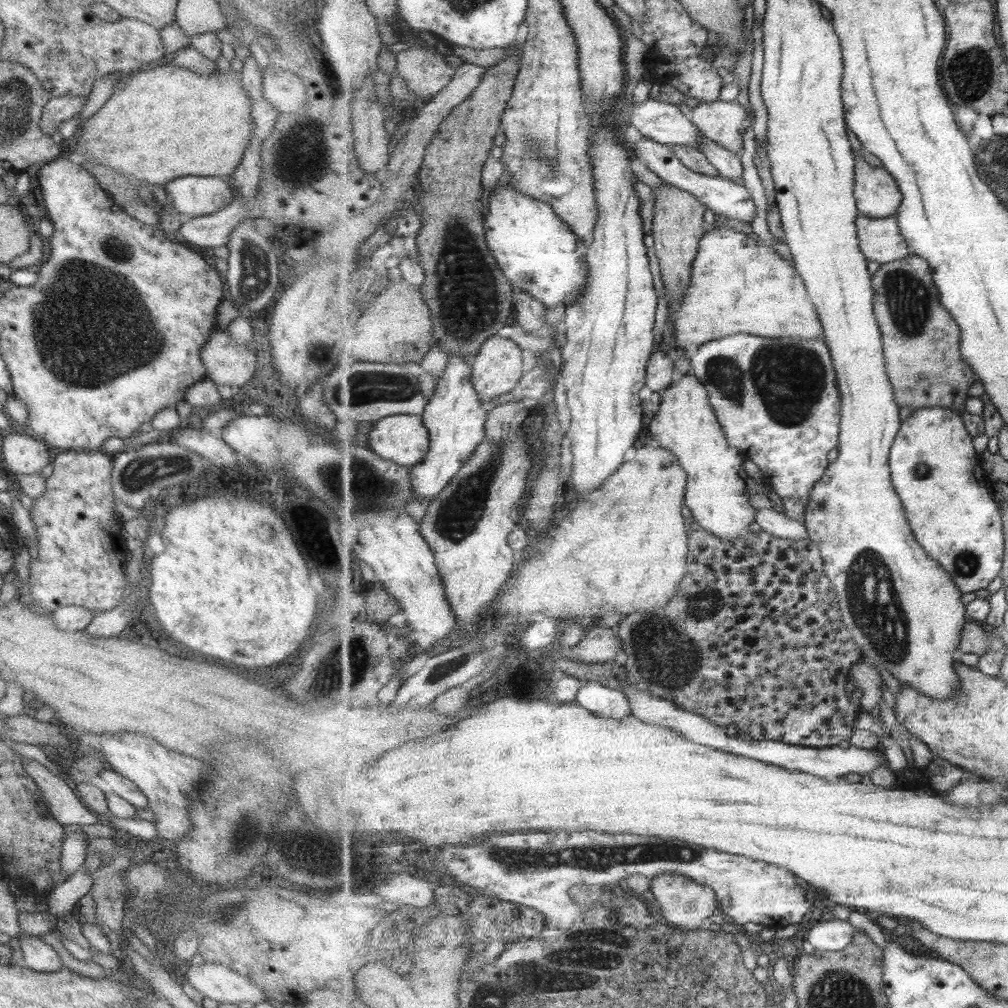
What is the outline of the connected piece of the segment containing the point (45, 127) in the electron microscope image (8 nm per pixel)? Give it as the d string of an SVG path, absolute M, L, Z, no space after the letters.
M55 96L45 103L38 122L38 127L43 134L51 136L58 132L58 126L61 122L73 118L82 110L87 96Z

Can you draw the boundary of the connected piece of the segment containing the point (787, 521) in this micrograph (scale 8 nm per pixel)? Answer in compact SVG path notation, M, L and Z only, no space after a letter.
M771 508L758 509L756 522L760 528L781 538L801 540L809 536L805 523L789 518L786 513Z

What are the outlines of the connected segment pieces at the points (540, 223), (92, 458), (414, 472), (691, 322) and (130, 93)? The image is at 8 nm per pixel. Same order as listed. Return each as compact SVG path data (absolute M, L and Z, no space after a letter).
M509 182L504 186L495 183L495 189L488 197L489 212L485 216L485 238L493 256L499 261L513 288L519 287L533 295L548 309L565 309L572 305L583 293L588 279L588 265L586 271L581 271L585 261L585 249L582 249L580 239L556 213L554 208L542 200L526 195Z
M103 451L56 452L52 473L44 478L45 492L28 510L38 543L37 558L27 566L30 598L50 612L65 605L111 610L120 602L127 581L122 520L113 507L110 483L112 456Z
M462 355L451 357L450 365L436 385L436 391L422 415L425 427L429 430L430 450L423 462L410 467L410 474L413 492L426 508L451 484L461 467L469 462L486 440L488 410L482 405L481 396L473 384L472 367L463 361Z
M715 227L705 234L705 237L700 242L700 249L696 260L693 261L692 280L691 286L688 291L685 291L684 297L680 302L680 305L674 309L673 307L669 310L669 302L667 302L667 308L669 315L672 316L672 326L674 326L674 337L676 343L680 348L687 348L687 346L701 346L711 341L719 340L731 336L732 334L754 334L765 338L781 338L781 336L791 336L791 338L824 338L824 325L820 321L819 314L816 306L813 304L809 293L808 287L805 284L804 278L798 273L795 265L791 265L787 260L783 260L781 256L775 251L760 243L757 234L745 234L745 232L737 232L737 230L731 230L727 227Z
M173 64L150 68L144 67L134 73L130 73L126 81L114 90L107 101L88 119L80 123L81 127L79 128L74 158L77 161L93 161L95 164L102 164L107 170L111 168L130 179L131 184L141 183L163 187L166 182L187 175L216 176L220 178L227 174L231 175L235 167L241 162L243 153L248 147L247 144L250 142L251 128L254 126L254 124L251 124L251 100L247 98L247 94L245 94L245 90L243 90L235 71L231 70L228 74L223 74L223 72L217 70L212 73L207 74L207 76L197 76L190 70Z

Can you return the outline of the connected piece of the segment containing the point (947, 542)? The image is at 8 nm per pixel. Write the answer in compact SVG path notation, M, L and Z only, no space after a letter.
M927 407L906 413L900 434L897 436L891 450L890 467L892 470L893 486L896 487L897 496L903 501L905 514L912 526L913 532L916 534L917 542L920 542L921 546L925 546L925 550L929 550L929 556L937 558L937 562L941 564L941 567L953 576L954 582L960 587L961 592L977 592L981 588L987 588L997 576L1000 576L1001 568L1003 568L1003 554L1005 554L1005 534L1003 532L1005 530L1003 530L1003 520L1001 520L999 505L995 501L995 485L988 478L987 472L983 470L983 458L973 448L973 437L967 431L967 426L965 421L963 421L962 415L944 407Z

